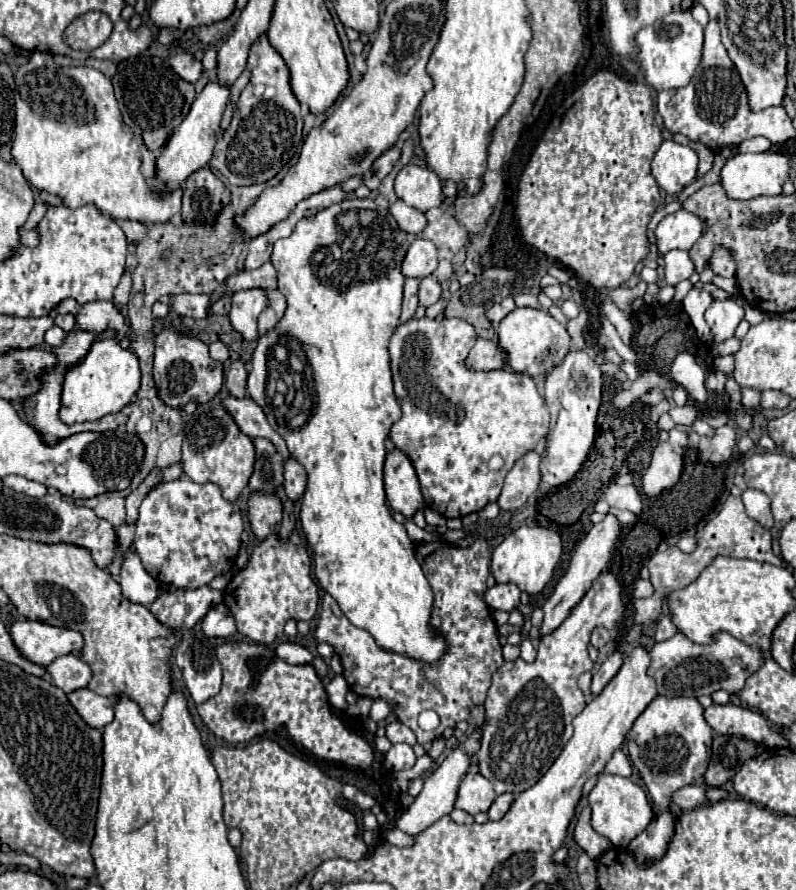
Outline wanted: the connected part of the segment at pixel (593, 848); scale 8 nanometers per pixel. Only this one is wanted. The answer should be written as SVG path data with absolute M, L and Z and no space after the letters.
M585 807L577 819L575 841L591 859L599 859L601 853L605 853L607 849L613 847L607 837L595 833L595 829L591 827L591 809L589 807Z

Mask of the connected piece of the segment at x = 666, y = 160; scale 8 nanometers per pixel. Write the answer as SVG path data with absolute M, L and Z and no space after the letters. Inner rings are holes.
M663 141L651 161L651 173L669 195L679 193L697 177L697 153L689 145Z

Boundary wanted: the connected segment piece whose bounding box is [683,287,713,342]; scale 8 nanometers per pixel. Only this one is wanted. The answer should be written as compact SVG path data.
M693 287L683 299L683 307L685 307L693 327L697 329L697 335L703 342L711 342L713 338L711 330L703 319L703 313L711 303L713 303L713 297L705 289L697 289L697 287Z

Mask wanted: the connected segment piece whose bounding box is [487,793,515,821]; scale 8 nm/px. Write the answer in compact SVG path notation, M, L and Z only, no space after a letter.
M503 793L503 795L499 795L499 797L493 801L493 805L489 807L489 811L487 811L489 819L491 819L491 821L499 821L499 819L509 811L513 799L515 799L515 797L513 797L511 793Z

